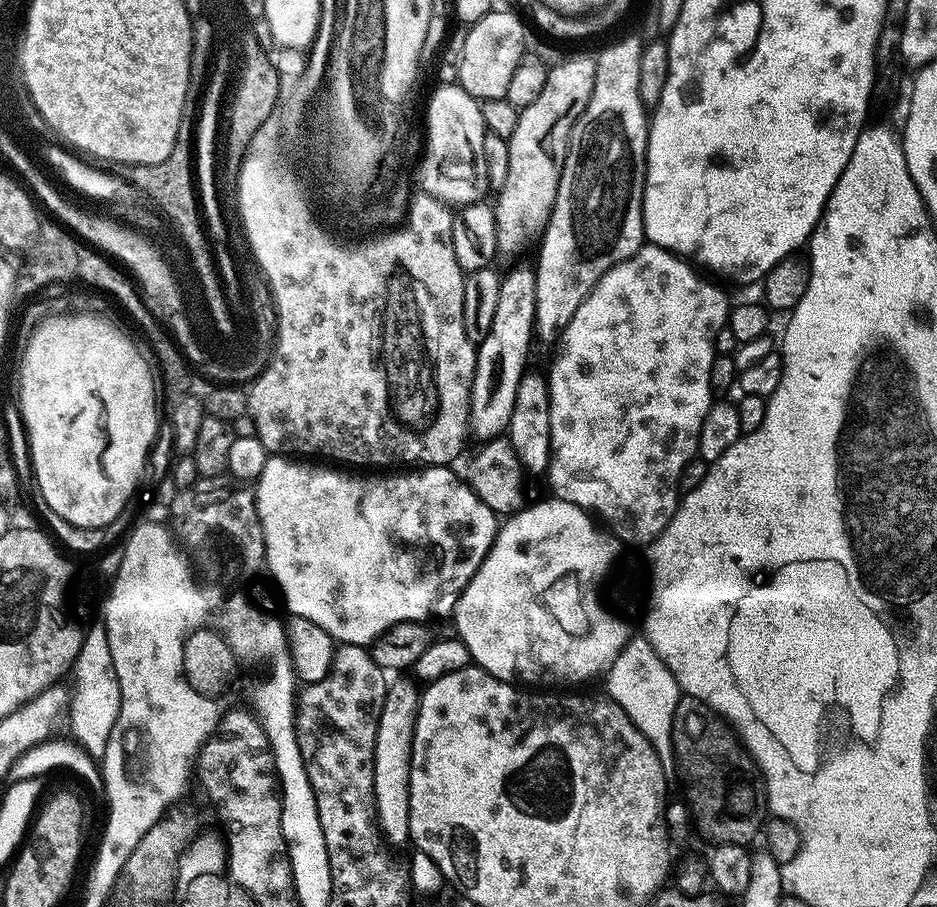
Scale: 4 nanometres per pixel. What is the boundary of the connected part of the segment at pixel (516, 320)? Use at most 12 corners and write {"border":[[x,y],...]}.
{"border":[[536,273],[500,281],[476,350],[468,426],[480,442],[514,419],[536,324]]}

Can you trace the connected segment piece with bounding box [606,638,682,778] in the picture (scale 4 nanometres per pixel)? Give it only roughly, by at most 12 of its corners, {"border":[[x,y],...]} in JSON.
{"border":[[646,638],[629,639],[607,695],[677,775],[672,723],[682,693]]}

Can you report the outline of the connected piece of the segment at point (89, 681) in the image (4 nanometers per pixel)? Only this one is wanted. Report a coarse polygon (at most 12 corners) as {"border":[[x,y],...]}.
{"border":[[103,621],[89,623],[70,669],[71,735],[109,740],[121,690]]}

